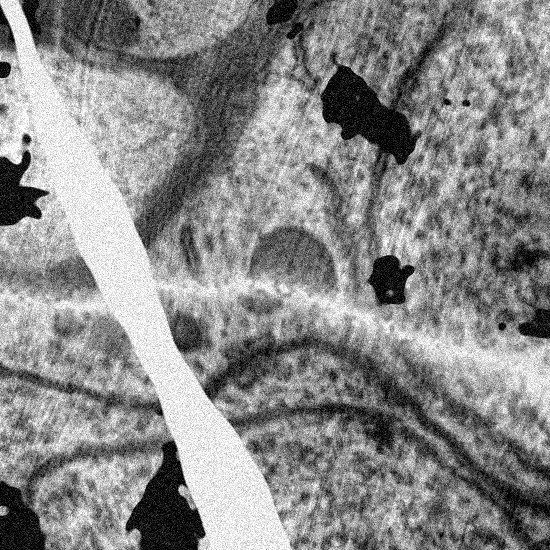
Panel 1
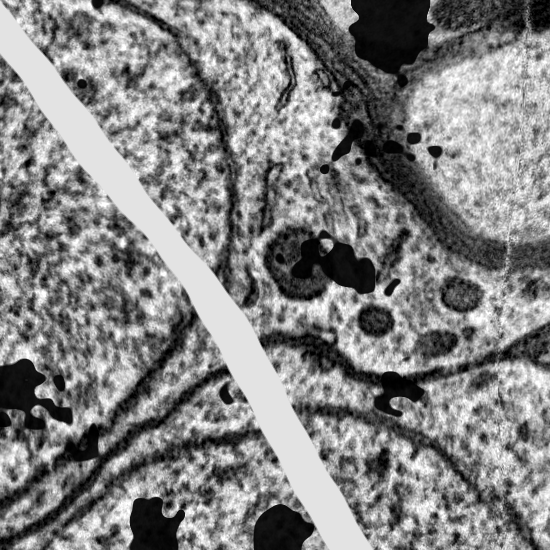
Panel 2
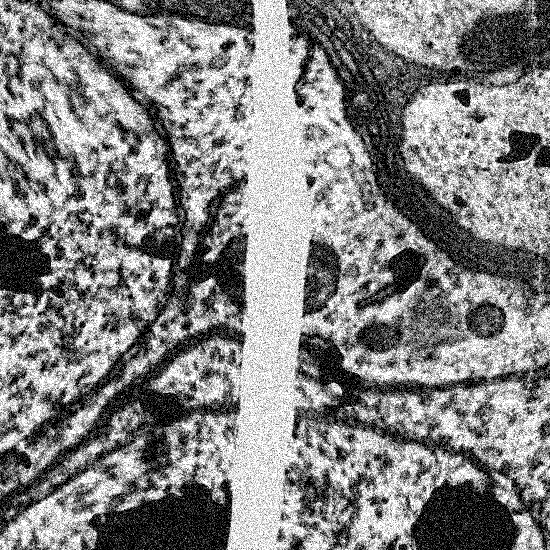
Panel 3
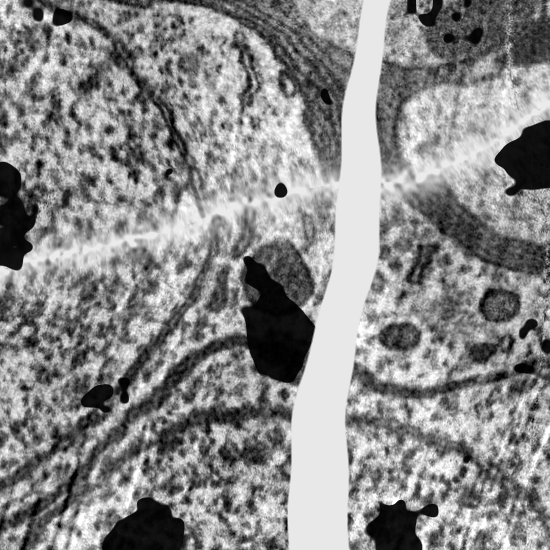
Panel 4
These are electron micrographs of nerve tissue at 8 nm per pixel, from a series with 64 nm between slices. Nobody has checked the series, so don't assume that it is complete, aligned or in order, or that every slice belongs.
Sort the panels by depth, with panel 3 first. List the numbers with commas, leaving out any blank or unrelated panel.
3, 1, 4, 2

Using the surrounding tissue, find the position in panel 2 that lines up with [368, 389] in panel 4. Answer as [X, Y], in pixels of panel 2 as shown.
[349, 376]

